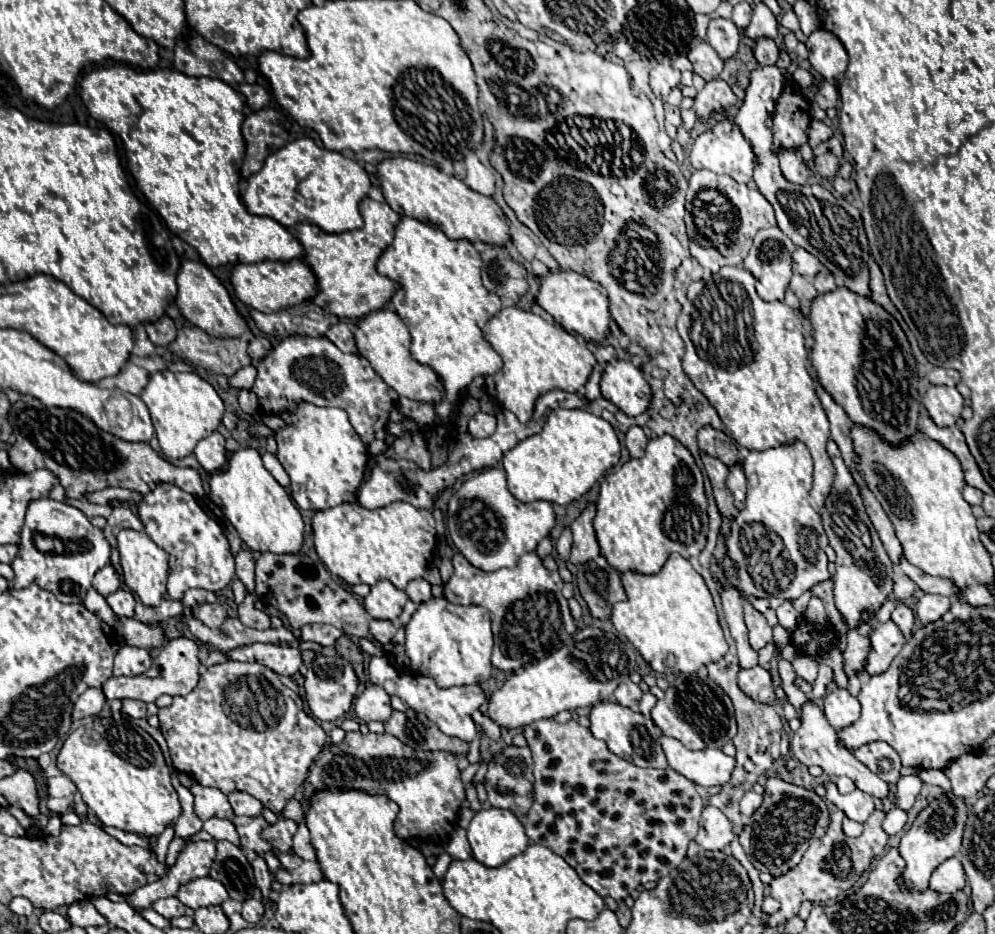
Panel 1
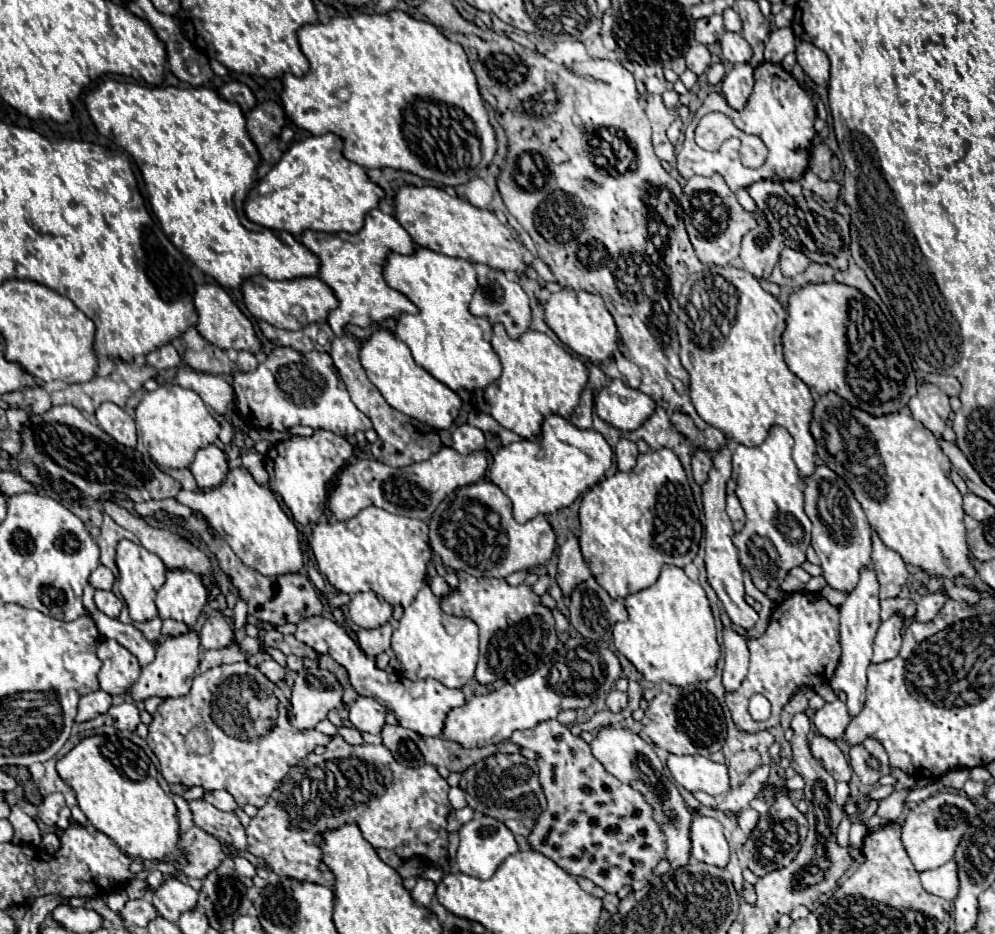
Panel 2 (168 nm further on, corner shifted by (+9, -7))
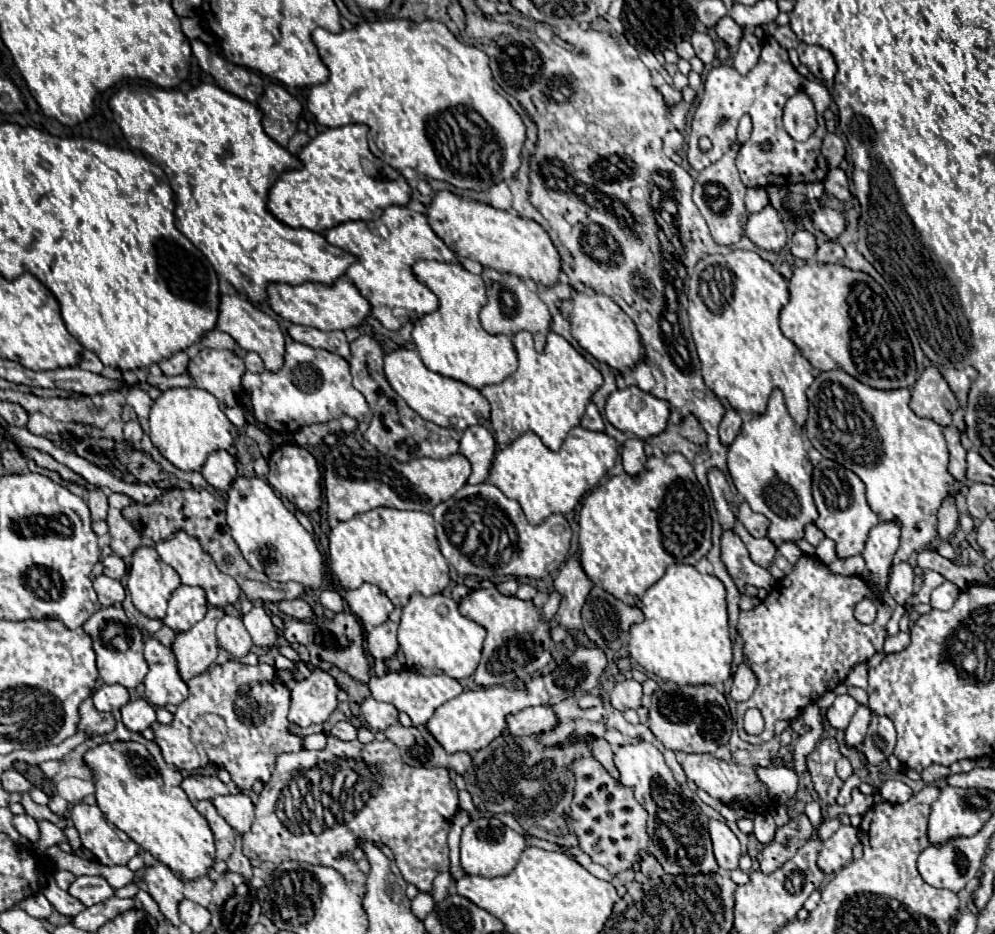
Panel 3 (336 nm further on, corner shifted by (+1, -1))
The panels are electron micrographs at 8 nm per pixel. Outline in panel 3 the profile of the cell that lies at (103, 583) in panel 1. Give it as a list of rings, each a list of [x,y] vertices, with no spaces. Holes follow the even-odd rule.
[[[117,555],[105,557],[105,559],[103,559],[103,565],[105,565],[103,573],[105,573],[107,577],[113,577],[113,579],[121,579],[121,577],[125,575],[125,571],[127,571],[125,563],[123,563],[121,557],[117,557]]]

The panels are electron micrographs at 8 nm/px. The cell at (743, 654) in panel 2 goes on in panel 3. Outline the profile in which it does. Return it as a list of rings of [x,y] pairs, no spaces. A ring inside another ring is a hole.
[[[741,663],[735,671],[735,677],[733,677],[733,687],[731,687],[731,693],[729,693],[731,699],[737,701],[737,703],[747,701],[753,695],[755,687],[757,687],[755,675],[751,673],[751,669],[745,663]]]

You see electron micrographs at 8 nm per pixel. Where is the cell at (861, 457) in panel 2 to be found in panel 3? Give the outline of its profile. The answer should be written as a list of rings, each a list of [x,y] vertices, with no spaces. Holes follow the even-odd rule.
[[[813,369],[815,381],[807,389],[807,401],[809,401],[809,415],[803,425],[803,431],[811,445],[827,459],[835,459],[843,467],[851,469],[855,475],[861,477],[861,481],[867,487],[867,501],[869,507],[883,519],[899,519],[901,521],[901,545],[893,557],[893,563],[907,561],[911,553],[931,545],[937,537],[937,509],[941,501],[949,493],[959,491],[959,483],[949,475],[947,463],[949,463],[949,451],[943,437],[943,429],[931,421],[917,417],[909,409],[909,389],[873,389],[849,373],[841,369],[819,373]]]

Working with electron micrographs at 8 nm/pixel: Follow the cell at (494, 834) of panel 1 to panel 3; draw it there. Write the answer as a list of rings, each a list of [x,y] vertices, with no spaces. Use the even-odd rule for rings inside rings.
[[[477,819],[477,821],[471,821],[467,827],[463,827],[463,833],[461,833],[461,867],[469,875],[481,875],[481,877],[509,875],[515,869],[525,847],[527,847],[525,839],[519,833],[515,833],[513,829],[509,829],[507,825],[503,825],[501,821]]]

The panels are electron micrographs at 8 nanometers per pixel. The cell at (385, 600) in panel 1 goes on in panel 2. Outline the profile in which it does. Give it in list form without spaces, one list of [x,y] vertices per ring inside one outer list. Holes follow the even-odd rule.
[[[357,593],[349,603],[349,617],[363,629],[375,629],[385,625],[393,615],[393,605],[385,603],[377,593]]]

